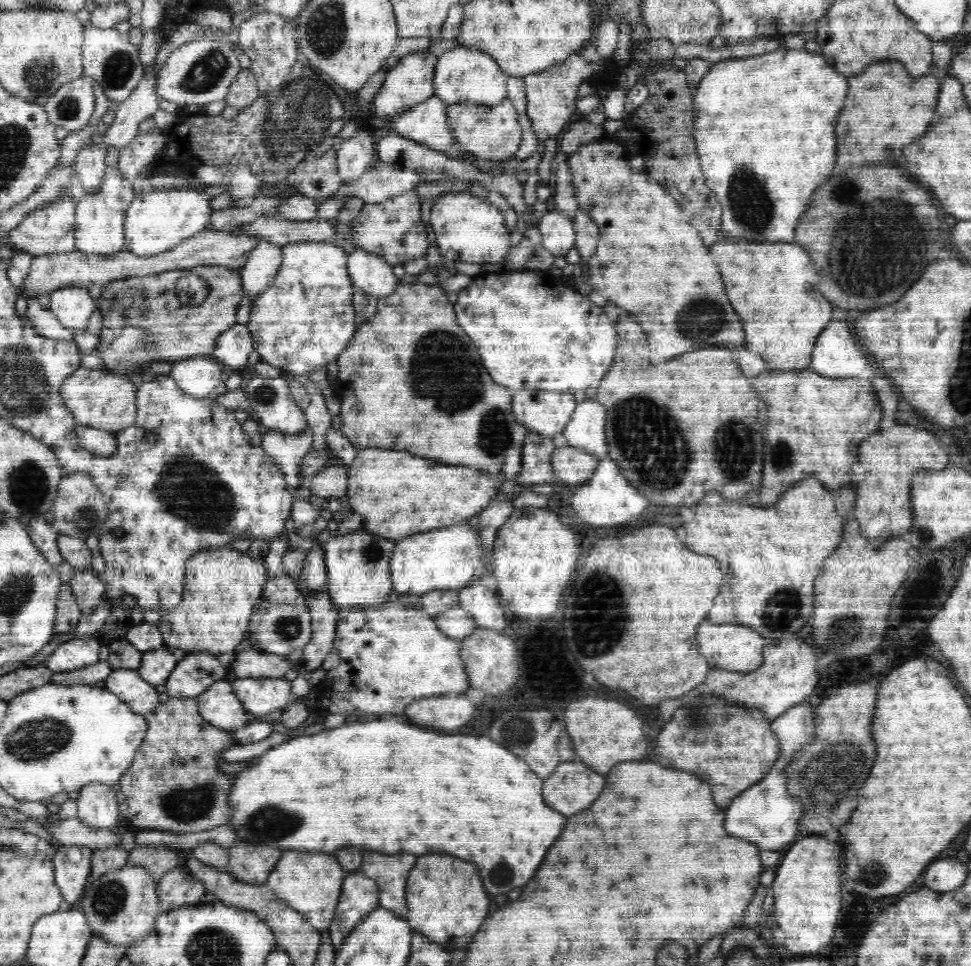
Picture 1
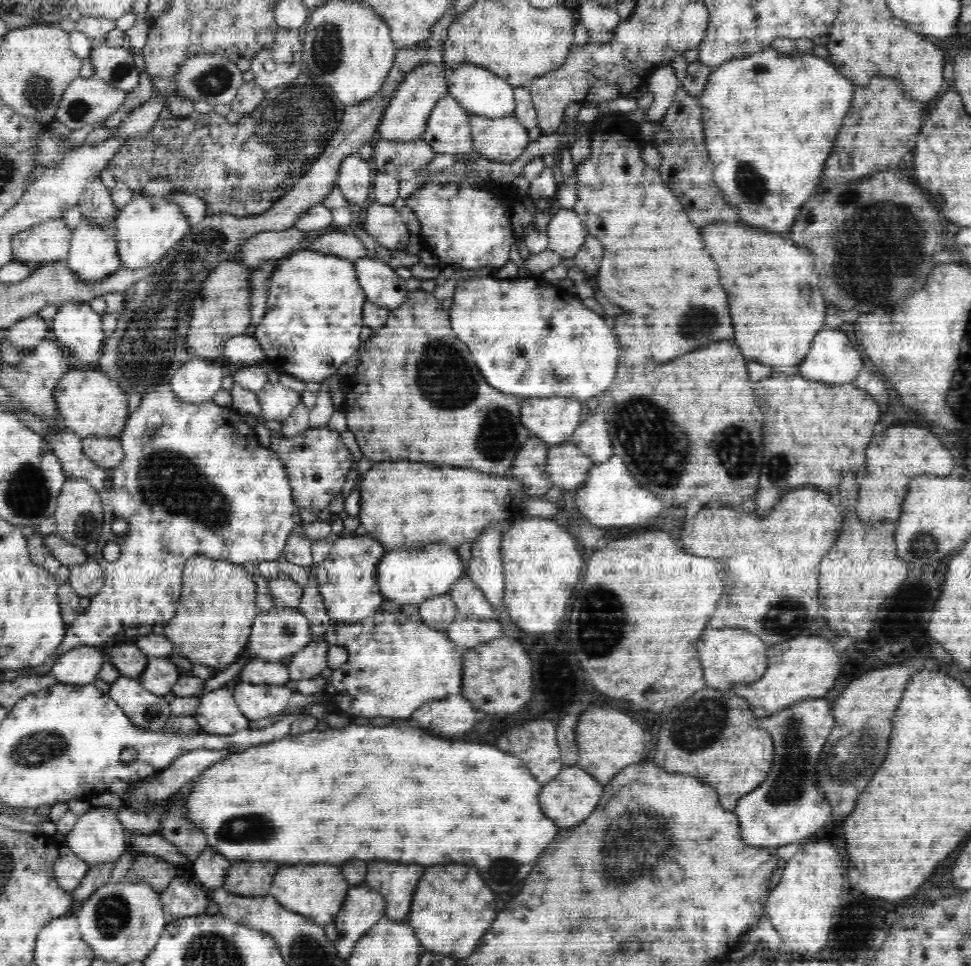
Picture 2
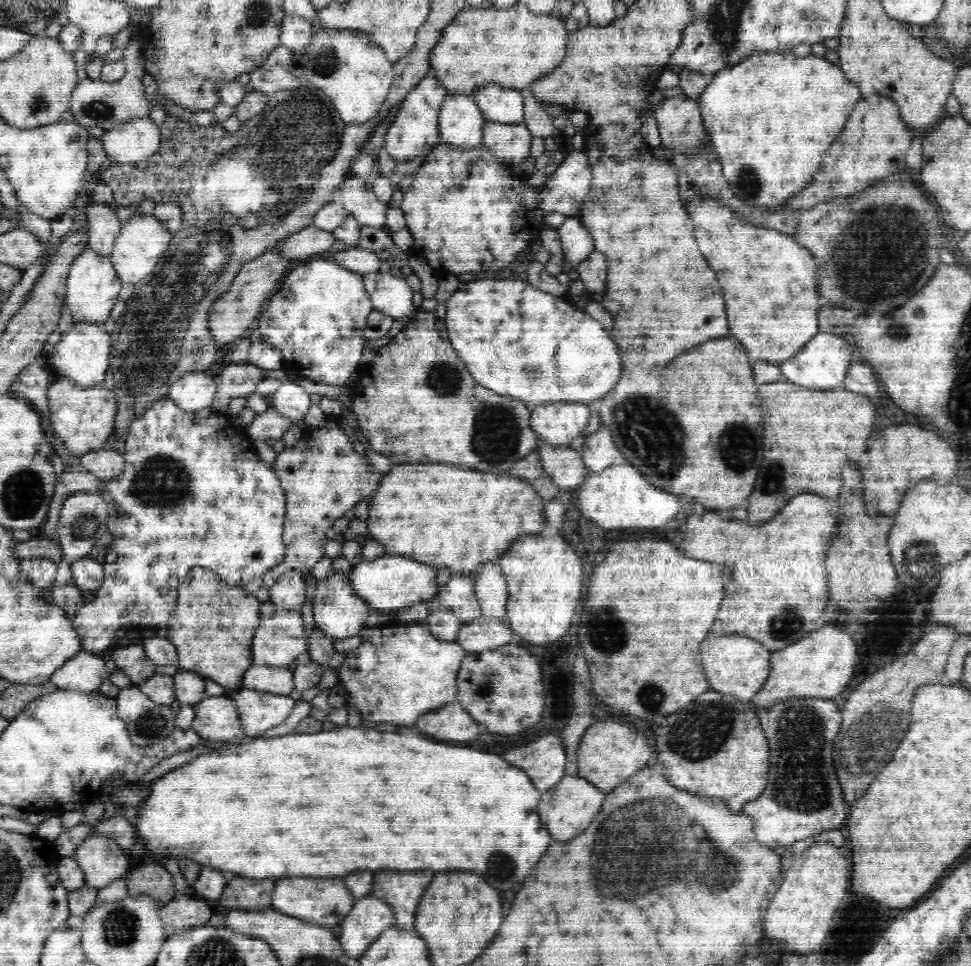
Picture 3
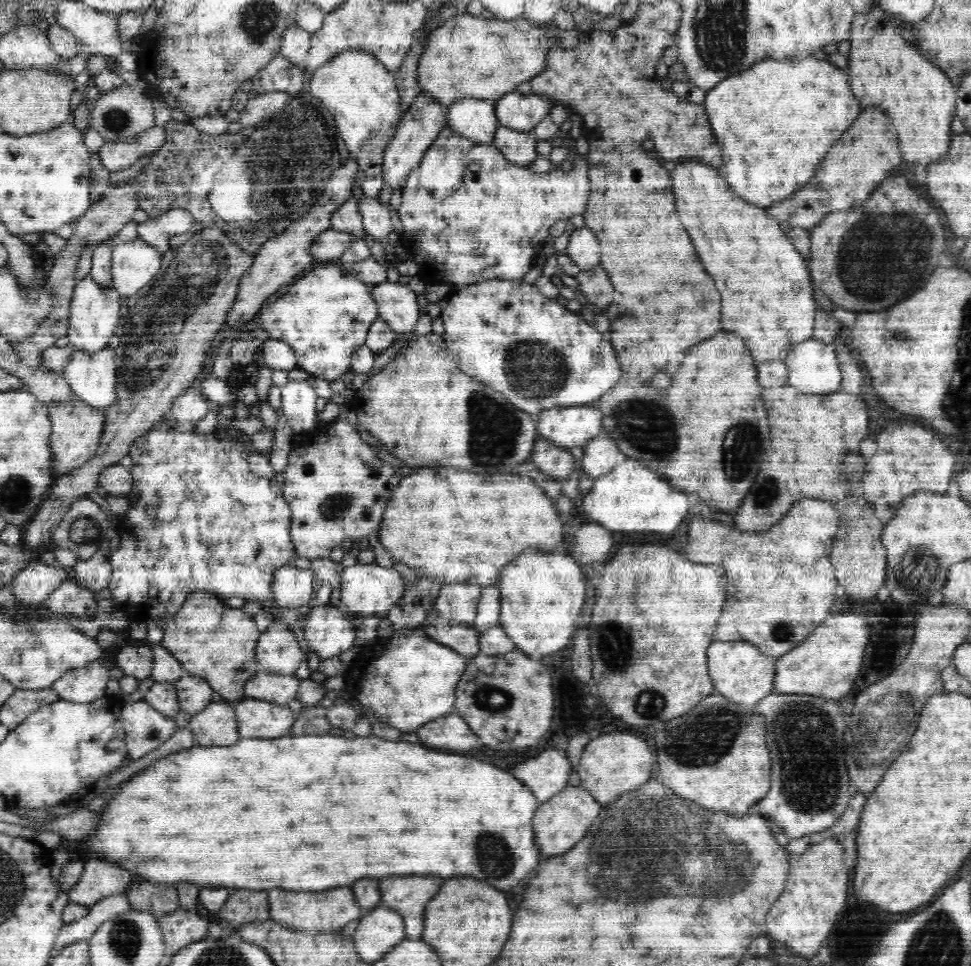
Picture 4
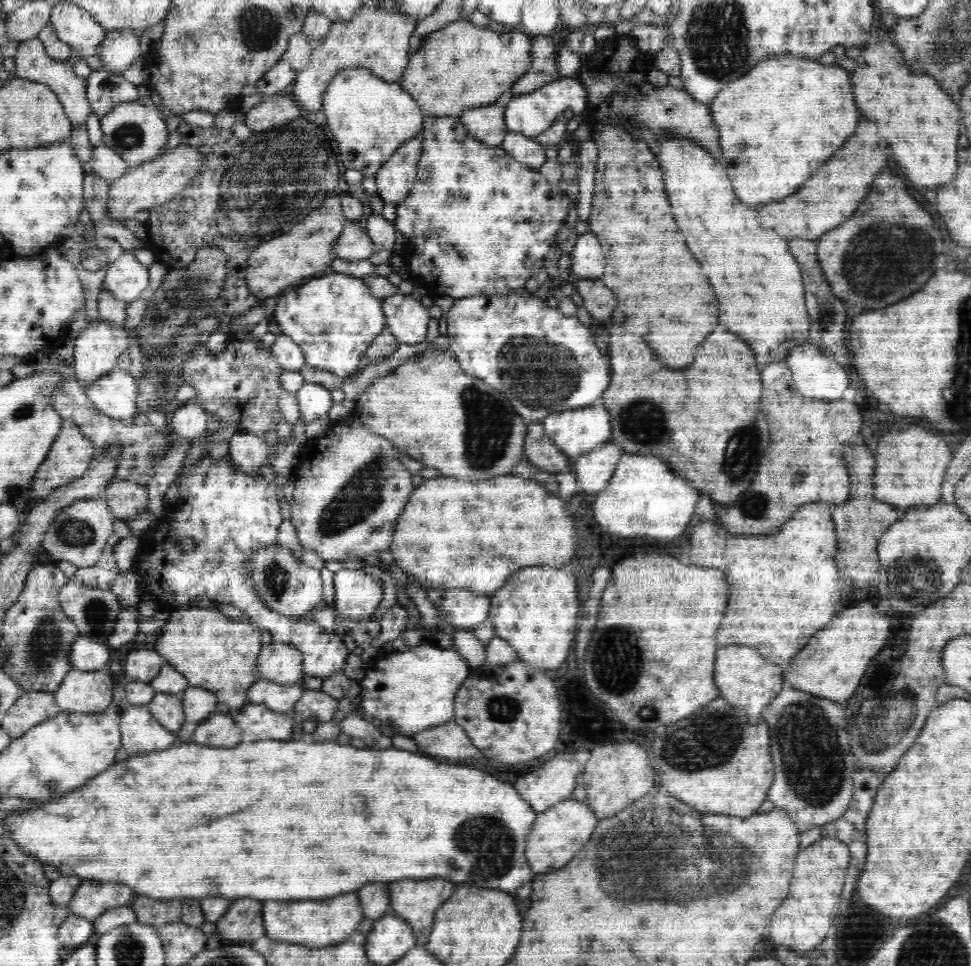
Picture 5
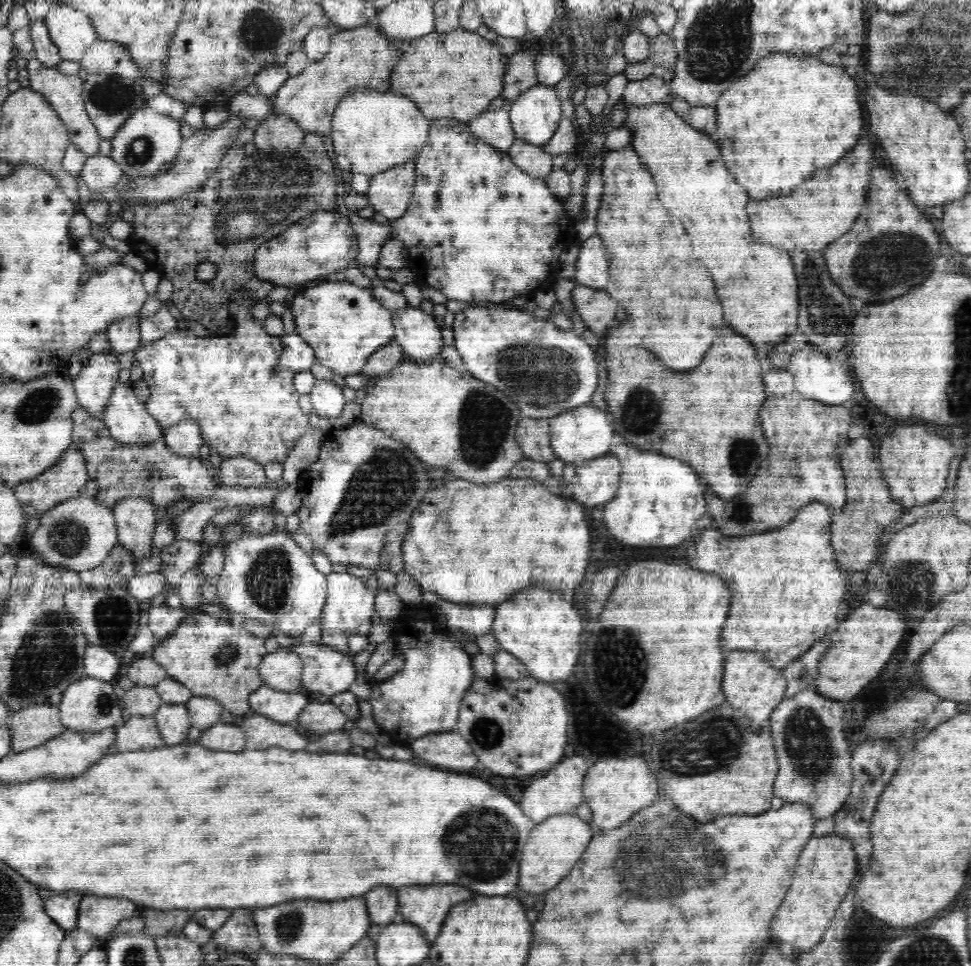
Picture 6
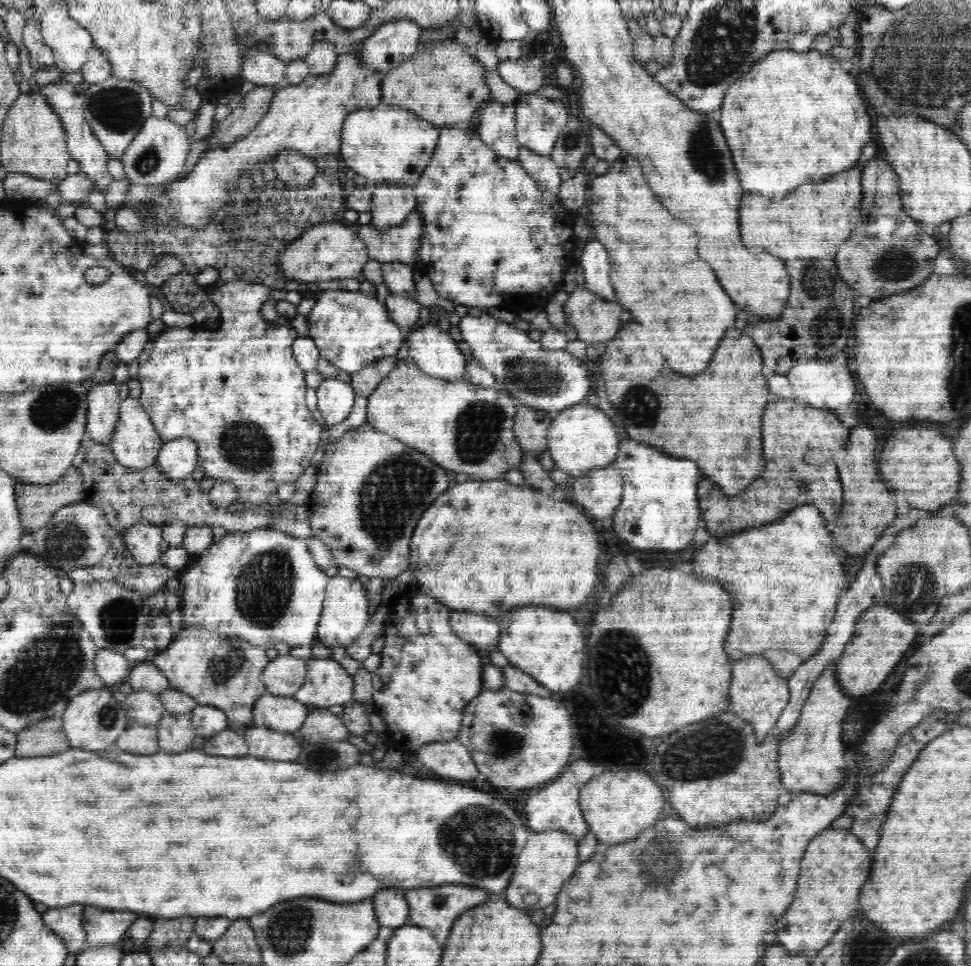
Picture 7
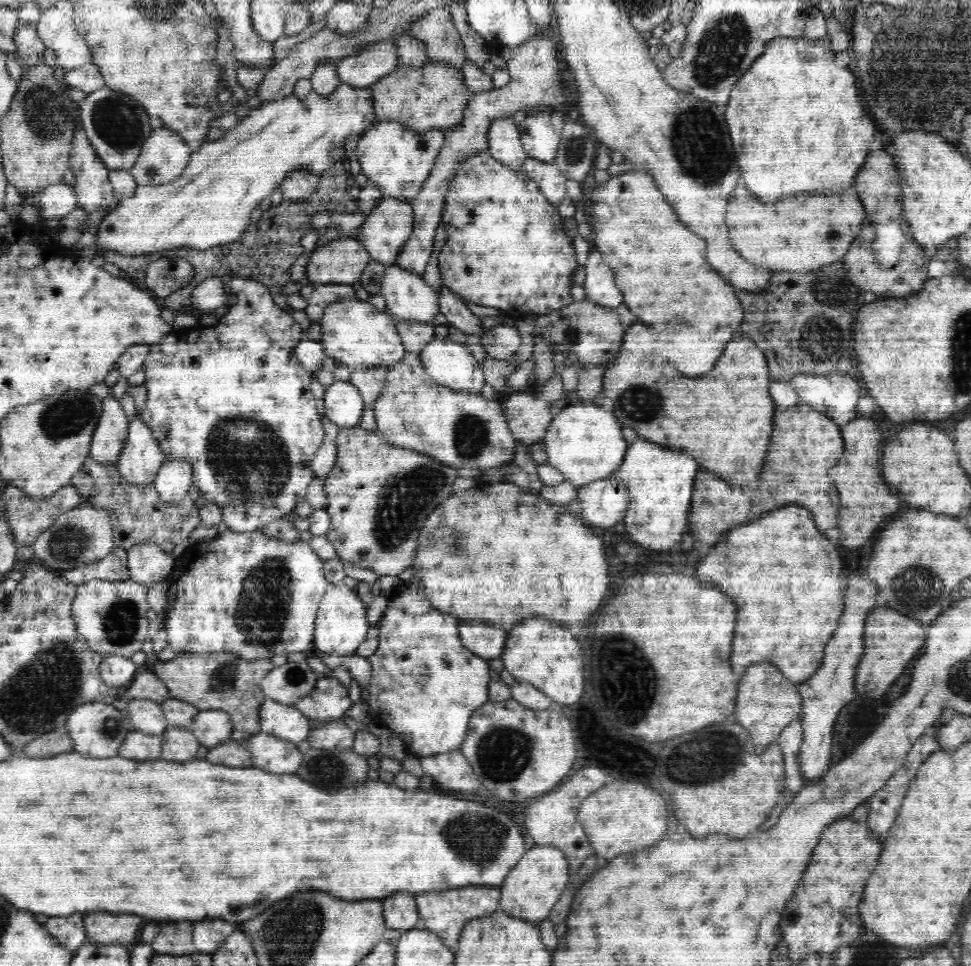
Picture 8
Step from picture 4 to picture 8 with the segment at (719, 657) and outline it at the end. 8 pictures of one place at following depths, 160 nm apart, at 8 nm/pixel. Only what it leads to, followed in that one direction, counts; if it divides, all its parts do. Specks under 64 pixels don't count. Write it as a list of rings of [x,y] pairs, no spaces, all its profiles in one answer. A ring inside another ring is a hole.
[[[754,664],[746,670],[740,680],[738,700],[736,700],[736,720],[748,728],[756,752],[760,748],[768,748],[768,744],[777,743],[777,736],[784,730],[794,717],[801,716],[802,697],[797,685],[791,683],[785,676],[772,666],[772,664]]]

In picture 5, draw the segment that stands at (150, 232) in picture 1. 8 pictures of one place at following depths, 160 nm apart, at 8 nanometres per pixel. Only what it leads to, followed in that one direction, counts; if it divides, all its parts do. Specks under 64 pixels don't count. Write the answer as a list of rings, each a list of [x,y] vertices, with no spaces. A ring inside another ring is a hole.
[[[132,252],[121,253],[116,262],[108,267],[103,280],[103,290],[109,290],[125,303],[135,301],[148,288],[148,263]]]

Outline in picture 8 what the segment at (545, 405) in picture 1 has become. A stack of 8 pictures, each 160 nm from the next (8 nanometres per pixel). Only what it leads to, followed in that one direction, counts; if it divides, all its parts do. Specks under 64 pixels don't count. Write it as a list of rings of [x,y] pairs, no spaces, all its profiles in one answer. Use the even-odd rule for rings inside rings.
[[[569,402],[555,412],[546,436],[542,440],[547,450],[547,463],[557,468],[565,480],[576,487],[586,486],[594,480],[615,475],[624,460],[629,442],[622,436],[626,432],[613,412],[604,410],[595,402]]]

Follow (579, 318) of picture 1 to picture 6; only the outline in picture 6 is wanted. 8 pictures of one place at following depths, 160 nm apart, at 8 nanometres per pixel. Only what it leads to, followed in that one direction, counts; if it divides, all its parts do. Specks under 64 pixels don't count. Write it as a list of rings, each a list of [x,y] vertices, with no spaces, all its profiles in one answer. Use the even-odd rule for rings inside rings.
[[[474,306],[464,310],[462,322],[454,320],[455,348],[466,364],[466,372],[478,380],[501,390],[520,409],[521,416],[529,419],[550,419],[570,408],[582,406],[590,400],[598,386],[597,355],[586,340],[574,332],[562,332],[552,322],[536,320],[522,310],[506,310],[496,306],[496,318],[486,312],[478,312]]]

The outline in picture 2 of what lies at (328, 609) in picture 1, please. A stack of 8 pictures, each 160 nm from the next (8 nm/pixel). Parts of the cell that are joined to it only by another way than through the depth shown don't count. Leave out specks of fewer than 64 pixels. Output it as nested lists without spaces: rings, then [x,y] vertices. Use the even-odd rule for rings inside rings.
[[[314,639],[296,652],[288,665],[289,678],[298,681],[318,677],[329,666],[327,654],[330,646],[324,639]]]

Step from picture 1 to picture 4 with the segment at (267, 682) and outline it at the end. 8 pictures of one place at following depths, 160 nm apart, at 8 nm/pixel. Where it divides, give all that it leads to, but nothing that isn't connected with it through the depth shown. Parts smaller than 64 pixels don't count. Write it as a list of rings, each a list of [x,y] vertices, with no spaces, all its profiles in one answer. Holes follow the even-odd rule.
[[[245,697],[234,704],[240,739],[278,738],[290,734],[296,715],[286,704]]]

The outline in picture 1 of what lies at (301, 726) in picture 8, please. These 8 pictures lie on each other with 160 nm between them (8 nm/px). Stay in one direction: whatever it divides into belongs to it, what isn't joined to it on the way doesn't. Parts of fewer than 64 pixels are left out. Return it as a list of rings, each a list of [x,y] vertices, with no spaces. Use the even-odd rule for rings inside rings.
[[[244,648],[236,652],[232,664],[234,674],[240,677],[283,677],[291,664],[284,655],[273,655],[257,648]]]

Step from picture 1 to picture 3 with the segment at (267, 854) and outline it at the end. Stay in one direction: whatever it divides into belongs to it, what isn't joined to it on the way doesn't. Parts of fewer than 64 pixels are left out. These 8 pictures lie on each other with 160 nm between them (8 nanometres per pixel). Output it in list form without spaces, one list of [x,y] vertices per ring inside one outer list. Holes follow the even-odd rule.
[[[229,876],[226,888],[217,902],[227,910],[264,910],[271,906],[276,878],[268,880],[248,880],[248,878],[232,878]]]

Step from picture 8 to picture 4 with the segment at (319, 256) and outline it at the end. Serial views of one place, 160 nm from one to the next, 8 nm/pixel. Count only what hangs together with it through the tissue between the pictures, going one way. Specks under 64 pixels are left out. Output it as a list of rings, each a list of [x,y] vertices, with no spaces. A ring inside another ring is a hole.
[[[350,155],[345,164],[332,172],[316,204],[313,204],[304,216],[293,222],[284,232],[264,242],[256,251],[250,268],[243,274],[238,284],[236,301],[233,301],[232,309],[229,310],[226,320],[228,326],[245,326],[266,306],[270,296],[278,292],[284,284],[290,284],[300,272],[306,272],[307,268],[317,264],[310,253],[310,246],[322,232],[332,229],[330,225],[332,214],[346,199],[352,198],[355,176],[358,171],[360,171],[358,157]]]

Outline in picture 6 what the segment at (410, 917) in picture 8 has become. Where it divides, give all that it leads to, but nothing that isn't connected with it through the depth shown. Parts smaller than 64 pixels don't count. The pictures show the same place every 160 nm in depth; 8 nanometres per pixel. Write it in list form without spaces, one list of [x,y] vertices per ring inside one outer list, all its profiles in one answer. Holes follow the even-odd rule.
[[[378,886],[366,894],[366,906],[370,921],[374,925],[390,925],[392,922],[400,919],[397,910],[396,892]]]

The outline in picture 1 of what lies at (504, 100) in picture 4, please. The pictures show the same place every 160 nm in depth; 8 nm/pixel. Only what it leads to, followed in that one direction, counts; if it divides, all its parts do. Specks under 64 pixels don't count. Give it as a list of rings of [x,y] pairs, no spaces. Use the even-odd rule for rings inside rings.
[[[456,45],[438,57],[433,70],[433,95],[446,105],[471,102],[476,105],[494,106],[507,96],[506,78],[508,75],[484,49],[474,45]]]

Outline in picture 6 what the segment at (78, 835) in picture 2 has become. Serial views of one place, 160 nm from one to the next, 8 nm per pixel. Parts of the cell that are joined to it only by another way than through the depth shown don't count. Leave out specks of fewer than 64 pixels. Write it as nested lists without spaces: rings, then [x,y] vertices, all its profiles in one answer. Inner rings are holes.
[[[86,896],[80,904],[77,928],[106,941],[118,923],[136,916],[136,906],[122,898]]]

